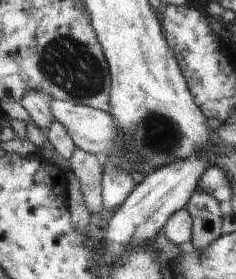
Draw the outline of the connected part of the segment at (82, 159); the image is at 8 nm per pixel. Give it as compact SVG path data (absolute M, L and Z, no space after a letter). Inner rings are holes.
M78 147L71 160L72 170L78 175L90 212L100 214L104 210L103 178L106 166L99 156Z

